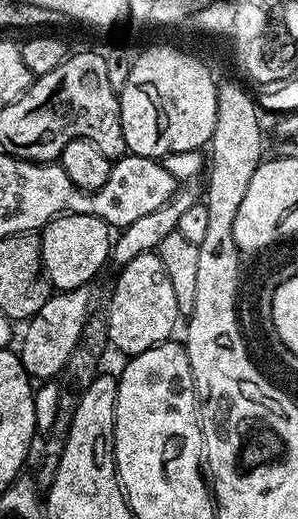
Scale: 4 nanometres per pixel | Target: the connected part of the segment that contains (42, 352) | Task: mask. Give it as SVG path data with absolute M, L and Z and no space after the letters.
M91 285L79 286L76 290L65 290L53 293L38 308L32 318L27 319L24 339L18 345L18 353L29 376L36 380L52 380L64 369L66 360L70 360L70 352L82 334L82 328L90 320L88 314L92 310Z

